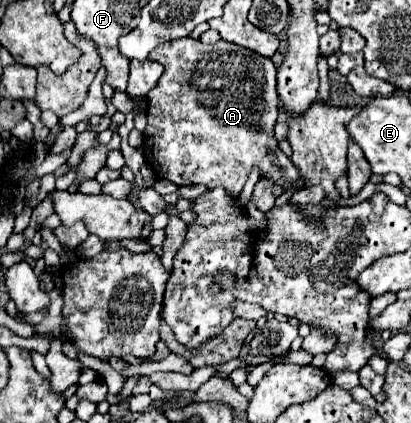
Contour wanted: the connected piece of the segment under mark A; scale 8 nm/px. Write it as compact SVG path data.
M189 36L185 38L177 38L173 42L165 42L161 46L157 46L151 54L149 54L151 60L157 60L165 66L165 72L163 76L159 78L157 86L147 94L147 102L149 102L149 108L147 108L147 128L143 132L143 154L147 158L147 162L151 164L153 172L157 178L167 178L171 182L175 182L177 186L187 186L187 184L205 184L207 188L215 188L215 186L223 186L231 196L239 196L247 178L249 178L249 172L253 170L253 166L259 168L261 176L265 176L267 180L273 180L275 184L281 184L283 186L283 192L297 192L297 190L303 190L303 186L297 184L299 180L299 170L293 166L291 158L285 156L277 144L277 138L273 136L273 128L275 128L275 122L277 122L277 114L279 114L279 96L277 96L277 88L275 88L275 66L271 62L271 58L265 58L265 56L259 56L255 52L249 52L247 48L241 48L237 44L231 44L231 42L225 42L225 40L219 40L217 44L213 46L207 46L207 44L201 44L199 40L193 40Z

